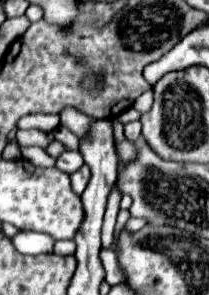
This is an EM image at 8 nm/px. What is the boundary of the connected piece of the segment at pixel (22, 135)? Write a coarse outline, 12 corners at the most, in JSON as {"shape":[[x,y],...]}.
{"shape":[[18,130],[20,146],[48,148],[52,134],[40,130]]}

